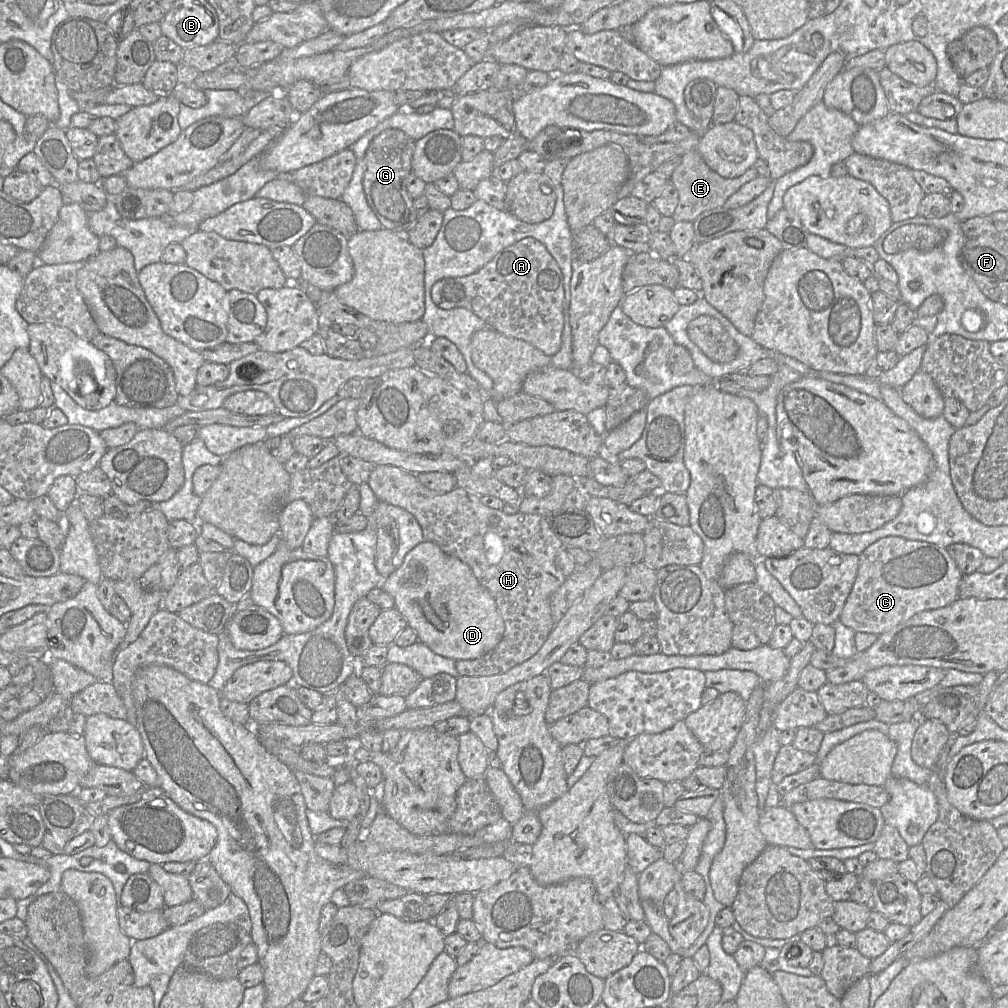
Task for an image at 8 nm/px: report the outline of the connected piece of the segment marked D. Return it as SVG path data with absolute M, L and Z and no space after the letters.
M424 540L416 545L407 553L401 566L384 578L379 587L394 598L394 608L415 630L418 641L440 656L455 661L480 658L494 649L503 637L505 624L493 596L479 583L467 564L446 554L433 542Z

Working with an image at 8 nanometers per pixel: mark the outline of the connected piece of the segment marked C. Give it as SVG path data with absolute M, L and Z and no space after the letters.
M899 536L884 537L859 555L857 576L838 620L855 632L881 635L919 612L956 601L963 576L947 548Z

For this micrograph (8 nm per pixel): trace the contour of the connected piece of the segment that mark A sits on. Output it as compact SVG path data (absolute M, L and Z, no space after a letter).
M532 237L504 248L471 275L437 281L432 287L431 297L439 308L466 308L497 332L528 342L550 357L561 347L563 276L546 247Z

